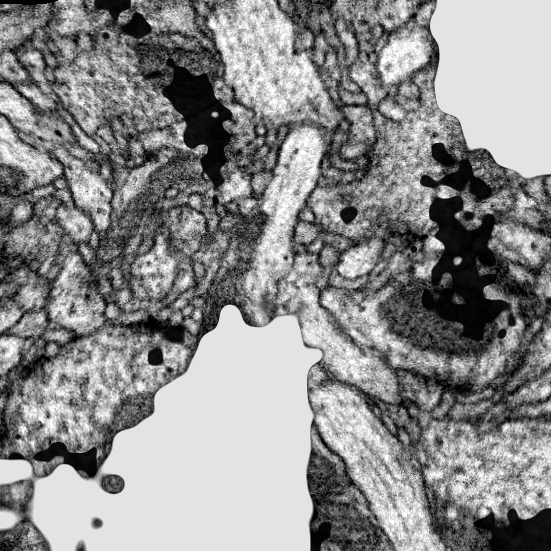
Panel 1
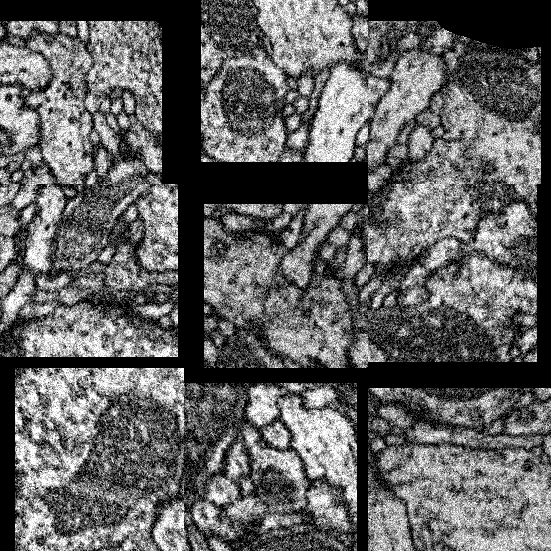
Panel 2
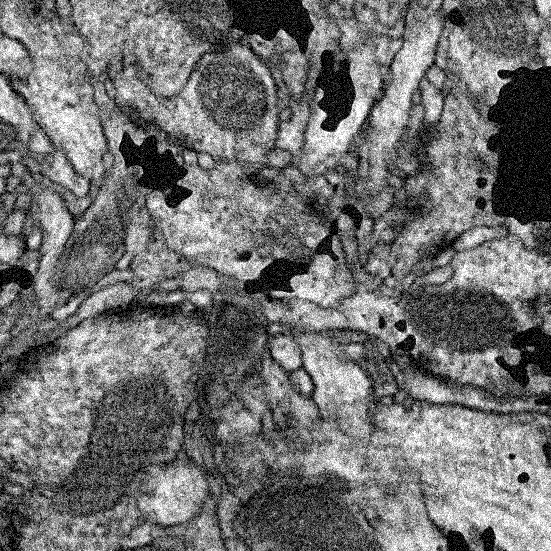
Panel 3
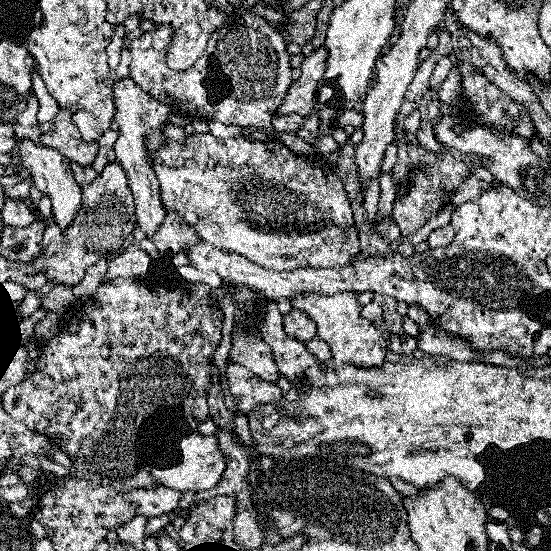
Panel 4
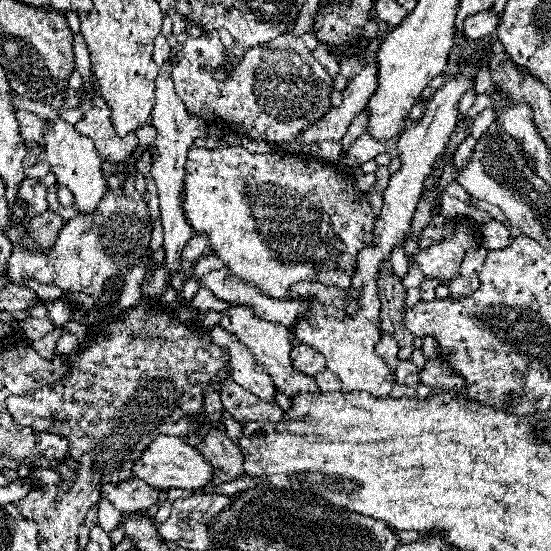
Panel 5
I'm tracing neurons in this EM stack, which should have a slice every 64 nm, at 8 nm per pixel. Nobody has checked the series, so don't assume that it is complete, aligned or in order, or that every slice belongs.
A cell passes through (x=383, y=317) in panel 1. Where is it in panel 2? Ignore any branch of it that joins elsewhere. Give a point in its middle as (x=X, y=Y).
(x=450, y=353)

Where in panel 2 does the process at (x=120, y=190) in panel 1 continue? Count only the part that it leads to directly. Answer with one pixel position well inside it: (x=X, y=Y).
(x=85, y=225)

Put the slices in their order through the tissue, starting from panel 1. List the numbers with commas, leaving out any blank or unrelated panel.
1, 2, 3, 4, 5

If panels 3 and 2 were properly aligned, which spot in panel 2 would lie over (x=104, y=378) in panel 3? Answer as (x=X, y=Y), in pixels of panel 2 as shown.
(x=109, y=385)

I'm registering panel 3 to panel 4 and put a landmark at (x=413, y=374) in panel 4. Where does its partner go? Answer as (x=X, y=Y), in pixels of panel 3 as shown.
(x=393, y=414)

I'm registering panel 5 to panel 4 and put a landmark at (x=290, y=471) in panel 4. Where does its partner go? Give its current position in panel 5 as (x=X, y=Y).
(x=287, y=492)

